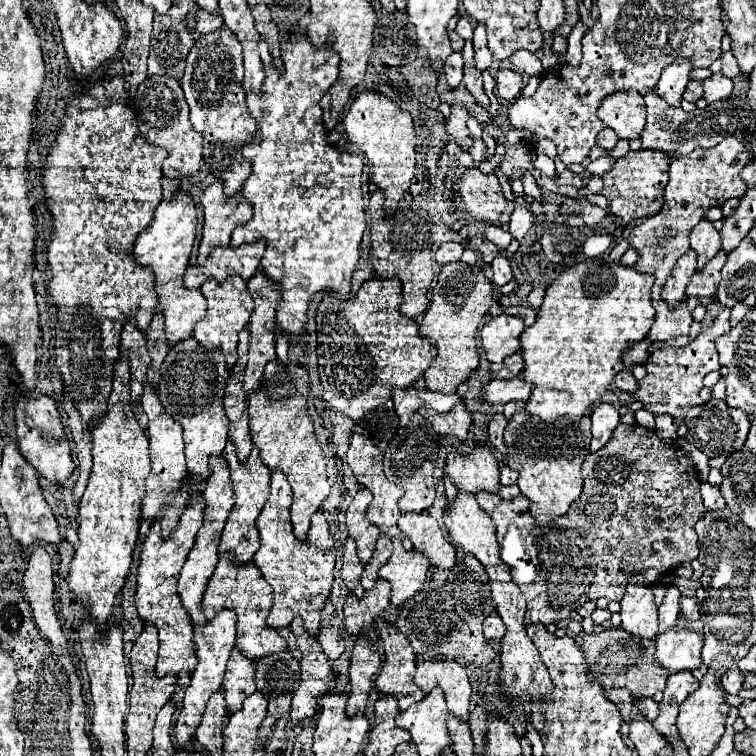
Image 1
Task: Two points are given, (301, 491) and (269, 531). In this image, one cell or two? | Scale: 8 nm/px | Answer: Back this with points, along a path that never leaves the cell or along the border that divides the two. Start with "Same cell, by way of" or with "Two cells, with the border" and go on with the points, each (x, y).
Two cells, with the border (271, 471), (282, 472), (290, 483), (292, 489), (290, 514), (295, 537), (299, 541), (306, 541), (308, 532)

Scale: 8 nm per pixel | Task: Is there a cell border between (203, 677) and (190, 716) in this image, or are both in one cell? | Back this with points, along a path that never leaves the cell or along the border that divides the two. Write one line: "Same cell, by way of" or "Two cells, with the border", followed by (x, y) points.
Same cell, by way of (189, 708)

